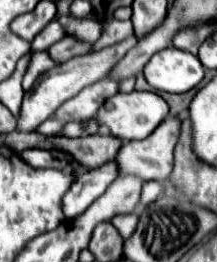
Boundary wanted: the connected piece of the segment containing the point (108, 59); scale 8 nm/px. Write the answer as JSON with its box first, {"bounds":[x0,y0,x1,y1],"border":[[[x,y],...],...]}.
{"bounds":[18,35,138,131],"border":[[[130,35],[126,37],[124,41],[116,43],[116,45],[110,45],[110,47],[104,47],[102,51],[96,51],[96,53],[86,53],[86,55],[80,55],[80,57],[72,57],[68,63],[60,63],[58,67],[54,69],[48,69],[46,73],[42,73],[36,81],[36,85],[25,92],[22,101],[22,113],[18,117],[18,131],[34,131],[42,121],[50,119],[54,115],[54,111],[68,99],[72,99],[74,95],[78,95],[84,87],[104,79],[112,67],[138,43],[136,35]]]}

